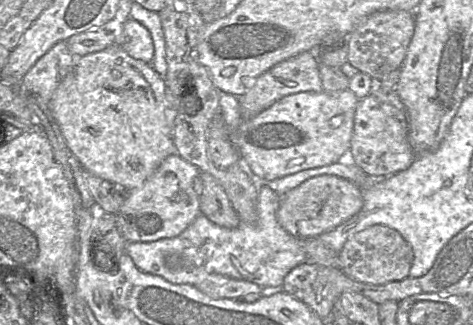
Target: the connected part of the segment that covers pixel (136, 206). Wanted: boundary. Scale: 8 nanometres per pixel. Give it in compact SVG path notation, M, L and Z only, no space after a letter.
M178 153L166 157L138 188L126 192L117 215L117 228L128 243L153 242L181 234L201 213L198 194L200 170Z

